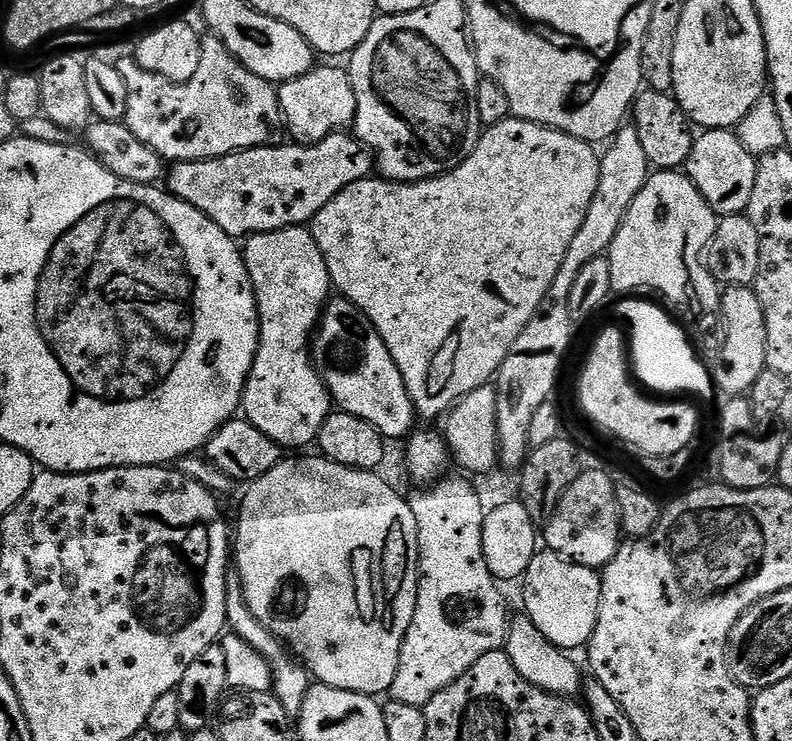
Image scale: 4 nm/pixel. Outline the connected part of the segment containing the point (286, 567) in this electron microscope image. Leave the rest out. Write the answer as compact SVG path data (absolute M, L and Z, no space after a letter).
M300 454L297 460L288 460L288 458L281 459L278 466L274 466L274 470L270 470L270 474L262 474L262 478L251 481L247 485L248 493L244 496L244 501L240 504L240 517L237 518L236 524L234 520L234 572L240 578L240 588L244 591L244 598L246 606L250 606L250 614L254 614L254 618L258 618L258 622L262 622L262 626L266 626L266 630L270 630L270 634L275 636L285 649L299 663L303 664L308 669L309 673L319 683L337 688L338 690L350 690L357 692L363 696L370 696L373 698L379 697L379 692L387 693L391 689L394 678L398 674L398 658L400 657L400 647L406 638L406 630L410 630L410 622L414 618L414 610L418 602L418 582L420 581L420 555L418 554L418 522L414 522L414 510L410 510L408 500L405 497L400 497L382 477L376 476L375 471L363 472L357 468L347 468L333 460L326 460L319 454L313 456L304 456L308 454Z

